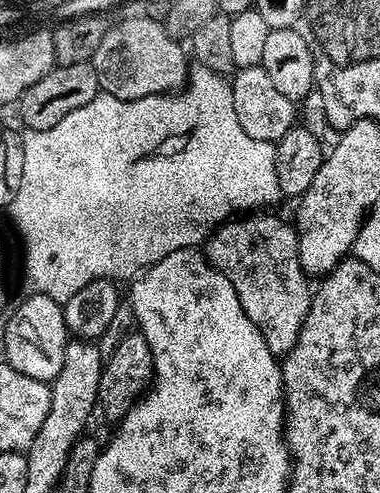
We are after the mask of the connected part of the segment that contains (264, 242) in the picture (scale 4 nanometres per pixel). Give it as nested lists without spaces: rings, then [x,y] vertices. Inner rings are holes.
[[[245,216],[242,220],[227,221],[222,228],[214,227],[211,235],[213,237],[210,238],[209,245],[203,249],[204,255],[213,267],[218,268],[229,279],[231,286],[235,288],[235,294],[239,294],[239,302],[247,318],[255,322],[255,326],[270,345],[278,349],[281,347],[281,350],[292,348],[294,340],[301,333],[301,324],[311,303],[311,280],[301,269],[297,258],[297,233],[294,225],[277,216]]]

